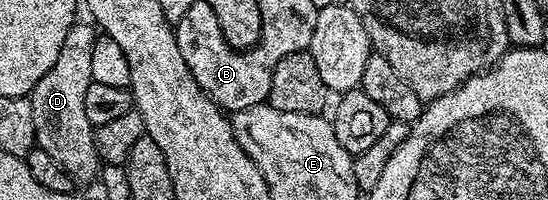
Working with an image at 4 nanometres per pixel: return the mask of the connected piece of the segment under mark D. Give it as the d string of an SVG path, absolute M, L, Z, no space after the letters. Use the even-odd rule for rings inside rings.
M74 21L67 37L63 39L63 48L59 48L55 64L47 68L47 76L43 76L43 80L35 84L33 93L28 95L35 112L36 149L47 152L47 156L51 156L74 183L89 182L92 178L94 181L99 174L99 159L93 139L95 128L91 120L87 120L83 105L87 88L94 82L91 76L91 55L99 34L92 21L84 21Z

